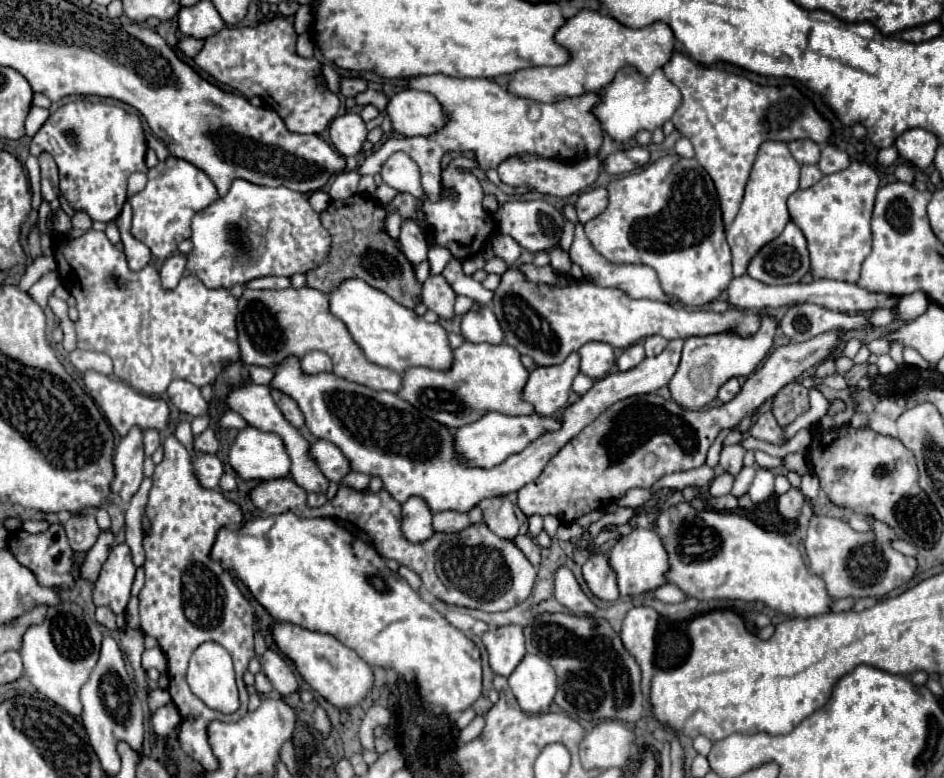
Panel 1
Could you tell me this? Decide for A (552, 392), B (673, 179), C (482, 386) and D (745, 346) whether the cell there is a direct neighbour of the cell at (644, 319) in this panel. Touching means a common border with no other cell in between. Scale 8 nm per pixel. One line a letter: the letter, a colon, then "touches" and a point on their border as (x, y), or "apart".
A: touches (558, 363)
B: touches (690, 307)
C: touches (513, 347)
D: touches (729, 333)

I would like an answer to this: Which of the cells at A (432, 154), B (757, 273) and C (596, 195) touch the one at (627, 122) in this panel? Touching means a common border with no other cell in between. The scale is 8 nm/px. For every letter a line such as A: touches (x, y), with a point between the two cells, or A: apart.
A: touches (595, 116)
B: apart
C: apart

